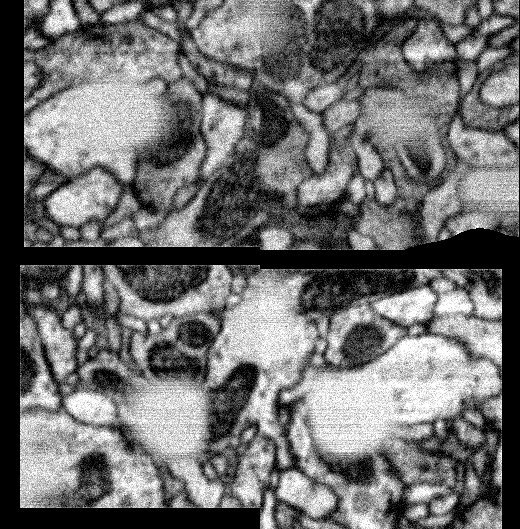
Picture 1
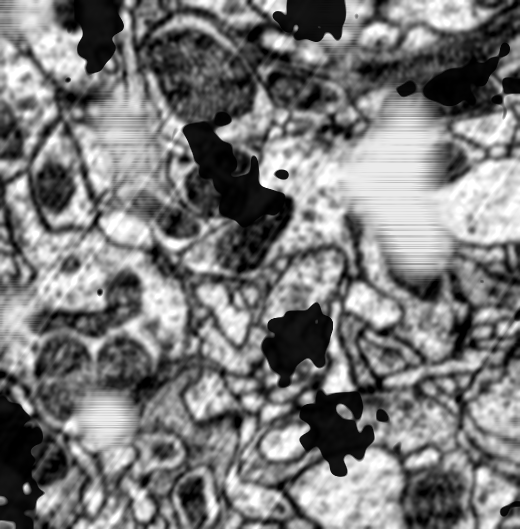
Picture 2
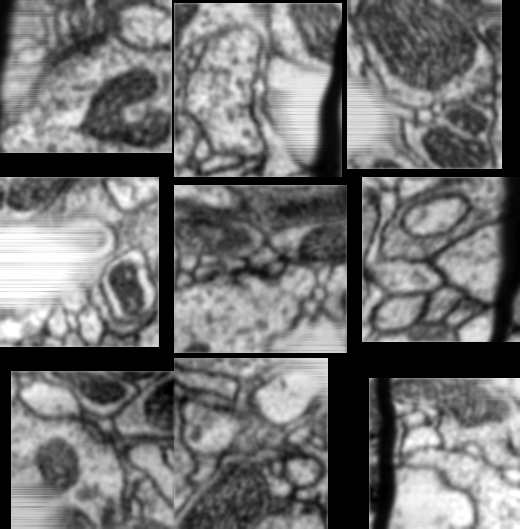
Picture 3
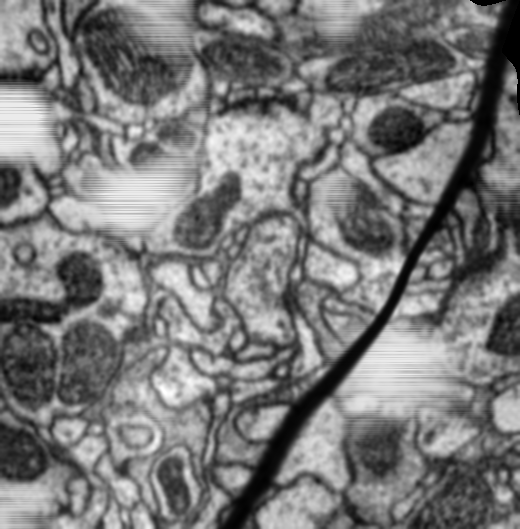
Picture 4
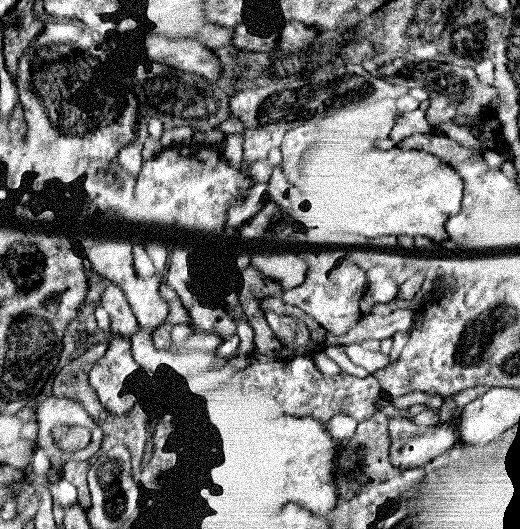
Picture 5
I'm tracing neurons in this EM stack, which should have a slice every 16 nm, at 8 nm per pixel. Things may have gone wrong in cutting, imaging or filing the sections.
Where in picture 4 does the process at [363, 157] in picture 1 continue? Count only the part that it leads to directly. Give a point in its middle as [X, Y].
[127, 493]

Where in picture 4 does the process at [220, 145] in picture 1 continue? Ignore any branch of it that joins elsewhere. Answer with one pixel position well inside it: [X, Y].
[441, 435]

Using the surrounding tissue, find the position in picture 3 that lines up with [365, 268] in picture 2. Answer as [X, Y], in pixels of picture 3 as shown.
[281, 46]

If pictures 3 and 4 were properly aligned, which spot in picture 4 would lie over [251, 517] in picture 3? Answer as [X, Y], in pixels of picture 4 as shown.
[475, 525]

